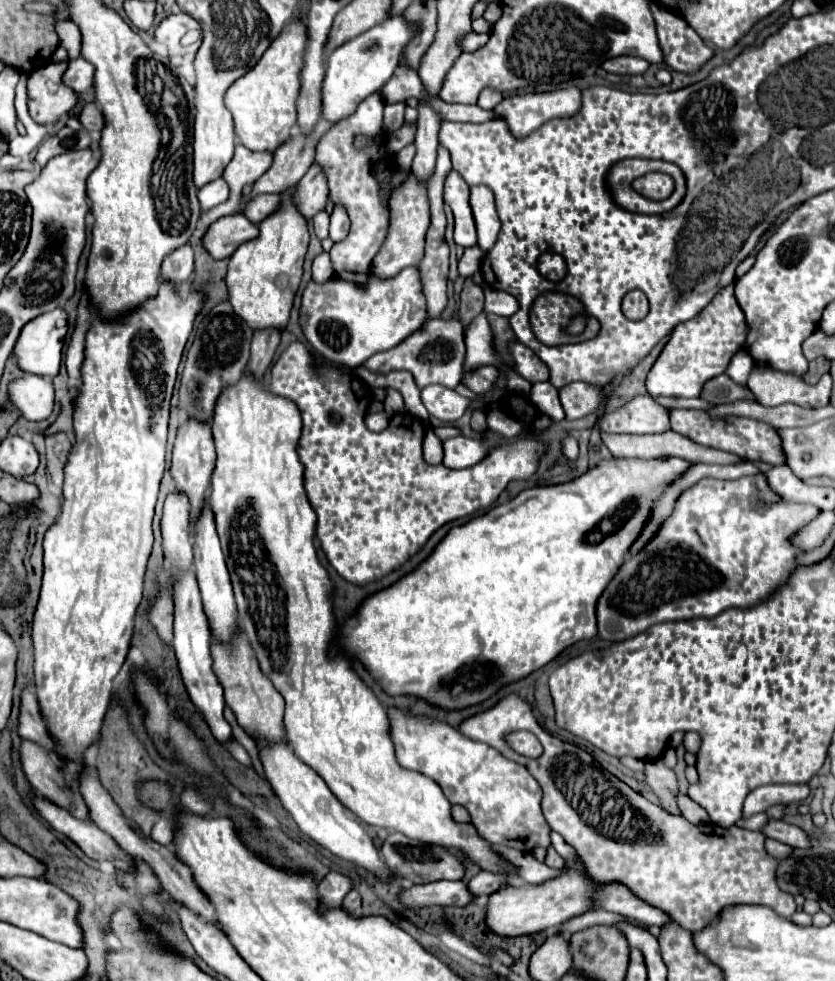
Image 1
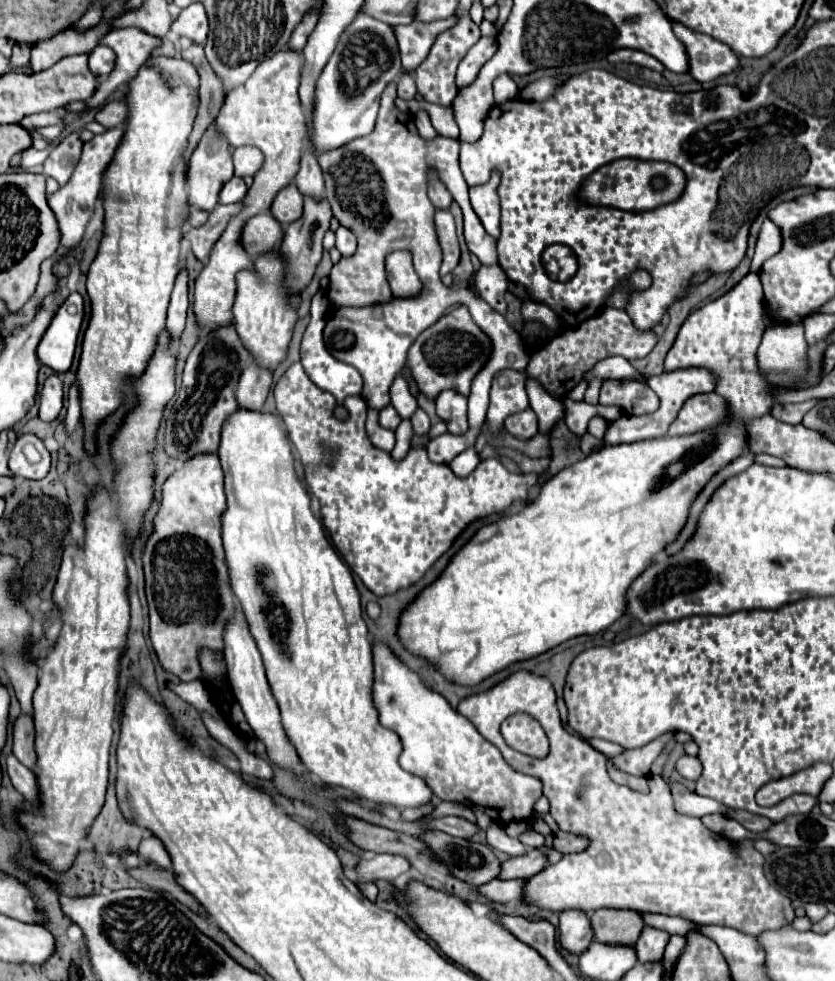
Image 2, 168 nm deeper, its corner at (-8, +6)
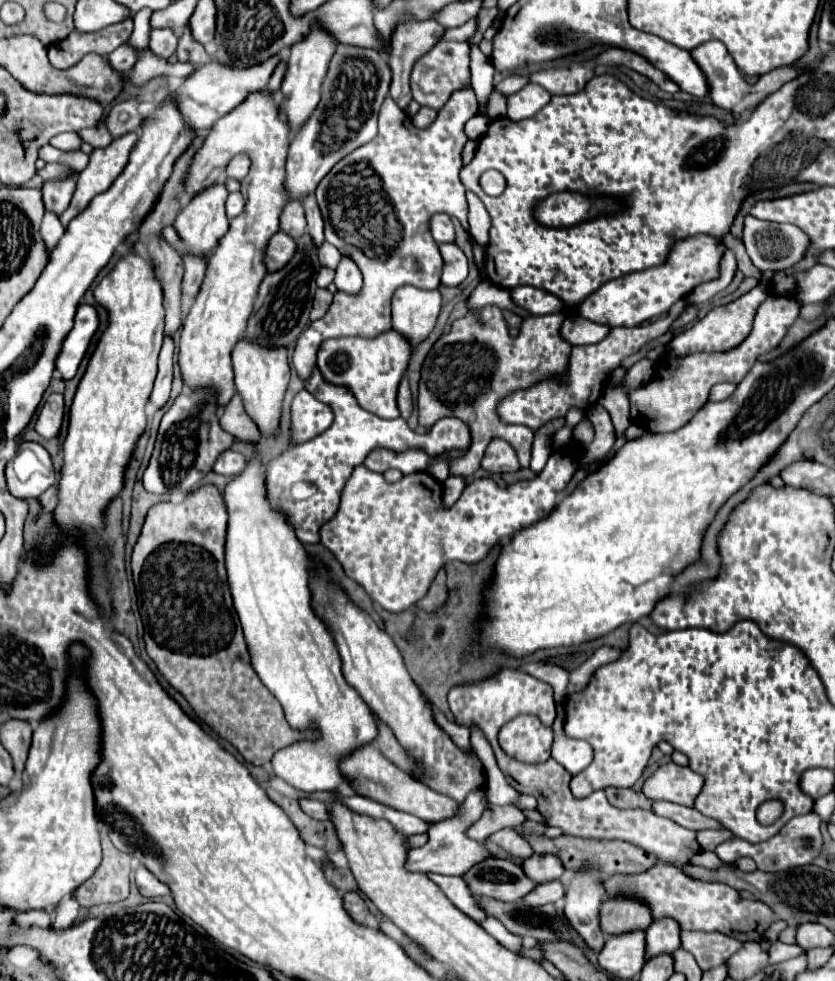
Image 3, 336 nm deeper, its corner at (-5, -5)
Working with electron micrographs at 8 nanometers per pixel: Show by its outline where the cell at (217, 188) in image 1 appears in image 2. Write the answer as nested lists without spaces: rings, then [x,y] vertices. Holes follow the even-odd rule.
[[[234,176],[234,178],[230,178],[230,180],[224,184],[224,188],[220,190],[218,202],[220,202],[220,204],[238,202],[238,200],[242,200],[242,198],[246,196],[246,192],[248,192],[248,188],[246,188],[244,180],[238,178],[238,176]]]

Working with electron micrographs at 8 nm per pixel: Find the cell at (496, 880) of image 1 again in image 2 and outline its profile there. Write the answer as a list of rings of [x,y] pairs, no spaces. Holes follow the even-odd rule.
[[[530,850],[524,856],[510,858],[510,860],[502,862],[498,880],[522,880],[522,878],[528,878],[528,876],[534,876],[544,866],[546,866],[544,854],[538,852],[538,850]]]

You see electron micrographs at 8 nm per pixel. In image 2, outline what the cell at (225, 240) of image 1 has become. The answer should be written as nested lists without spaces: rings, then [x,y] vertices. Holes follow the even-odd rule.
[[[256,214],[252,216],[240,234],[240,244],[248,252],[248,256],[258,256],[262,248],[272,248],[272,244],[282,242],[282,226],[268,214]]]

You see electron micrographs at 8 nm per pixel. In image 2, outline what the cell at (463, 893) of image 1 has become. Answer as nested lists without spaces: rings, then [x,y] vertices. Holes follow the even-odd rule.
[[[490,880],[476,888],[478,896],[484,896],[494,902],[510,902],[522,898],[522,884],[524,880]]]

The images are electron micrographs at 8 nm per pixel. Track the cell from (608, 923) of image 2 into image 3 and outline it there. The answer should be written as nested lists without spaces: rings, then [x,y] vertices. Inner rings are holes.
[[[631,895],[609,897],[601,907],[601,929],[619,935],[633,929],[647,929],[653,923],[649,907]]]

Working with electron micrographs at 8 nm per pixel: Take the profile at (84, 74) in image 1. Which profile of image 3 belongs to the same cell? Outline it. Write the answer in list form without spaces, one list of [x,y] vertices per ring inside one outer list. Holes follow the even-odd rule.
[[[121,45],[117,51],[113,51],[109,55],[109,63],[111,63],[111,67],[115,67],[121,73],[129,73],[133,69],[133,65],[137,63],[137,53],[131,45]]]

